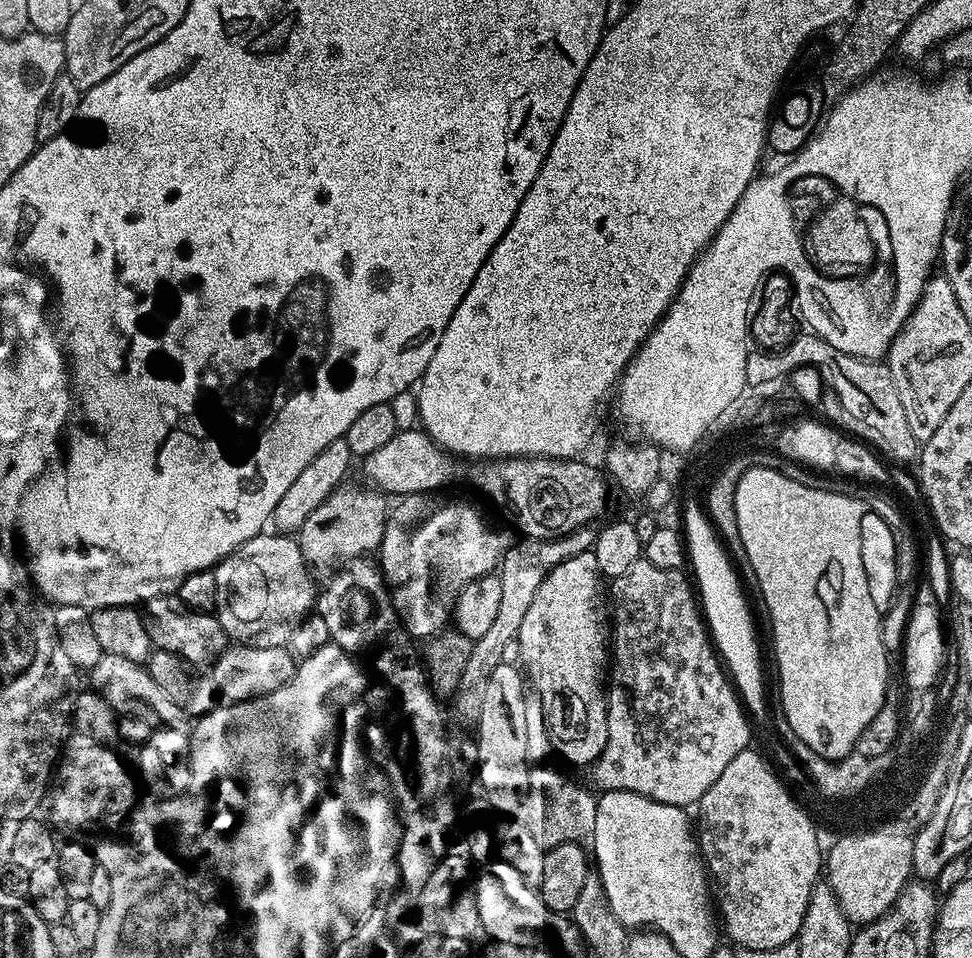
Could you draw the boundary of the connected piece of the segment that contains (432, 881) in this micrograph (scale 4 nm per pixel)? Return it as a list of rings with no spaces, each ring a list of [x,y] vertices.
[[[445,854],[438,866],[434,866],[434,874],[430,874],[425,888],[422,889],[422,898],[418,898],[414,912],[415,915],[420,915],[420,924],[427,935],[465,940],[481,931],[476,889],[473,884],[474,871],[472,872],[473,865],[467,855],[452,855]]]

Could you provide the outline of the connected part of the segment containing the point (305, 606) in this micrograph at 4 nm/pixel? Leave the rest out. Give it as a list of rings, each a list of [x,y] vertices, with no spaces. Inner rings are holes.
[[[288,534],[268,535],[250,538],[214,569],[218,582],[214,614],[229,641],[245,648],[285,647],[290,634],[313,611],[318,595],[299,539]]]

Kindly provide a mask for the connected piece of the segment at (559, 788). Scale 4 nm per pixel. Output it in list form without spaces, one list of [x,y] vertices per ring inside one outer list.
[[[532,768],[527,803],[532,808],[530,827],[534,838],[545,850],[566,842],[584,842],[594,830],[597,797],[591,796],[580,784],[563,776],[556,768]]]

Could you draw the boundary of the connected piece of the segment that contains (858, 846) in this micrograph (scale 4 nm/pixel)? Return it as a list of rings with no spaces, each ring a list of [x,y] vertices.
[[[857,830],[834,841],[832,849],[826,852],[826,883],[834,890],[846,918],[856,926],[874,922],[886,914],[886,910],[894,906],[898,894],[902,894],[902,890],[910,883],[912,875],[912,867],[908,865],[908,840],[904,840],[904,836],[888,836],[888,832],[876,832],[868,836],[864,830]]]

